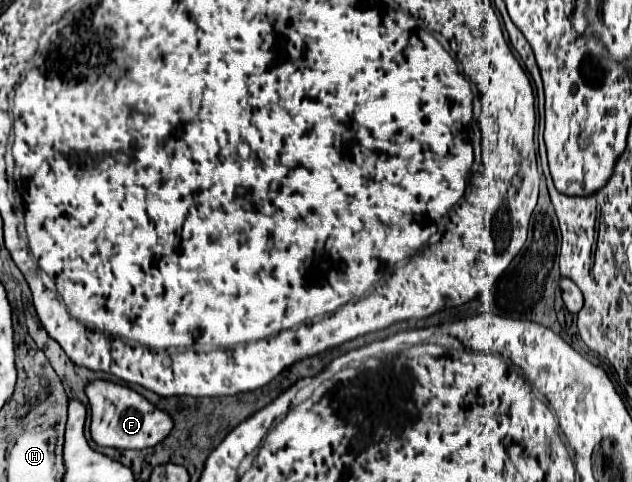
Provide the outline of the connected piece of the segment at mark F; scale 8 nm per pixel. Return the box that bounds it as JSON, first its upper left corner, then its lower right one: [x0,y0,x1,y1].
[86,380,172,450]

